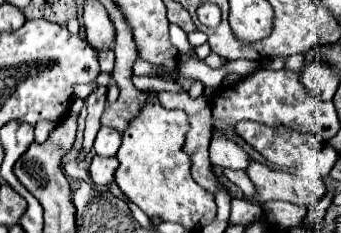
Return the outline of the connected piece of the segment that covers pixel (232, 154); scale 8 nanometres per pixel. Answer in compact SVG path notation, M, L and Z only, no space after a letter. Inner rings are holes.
M212 126L212 142L210 142L210 160L212 166L220 168L240 168L246 170L248 166L248 154L240 150L240 146L234 140L228 140L224 130Z

